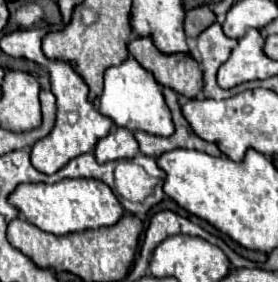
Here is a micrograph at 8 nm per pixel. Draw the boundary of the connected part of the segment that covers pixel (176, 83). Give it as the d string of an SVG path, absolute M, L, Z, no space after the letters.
M133 35L129 41L131 55L155 75L157 83L171 87L185 97L197 97L203 89L203 71L191 53L161 53L151 37Z

